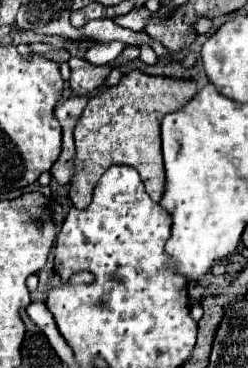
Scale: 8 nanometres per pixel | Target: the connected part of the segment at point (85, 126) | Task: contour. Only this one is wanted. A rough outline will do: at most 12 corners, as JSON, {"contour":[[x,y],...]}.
{"contour":[[123,75],[75,127],[69,197],[87,209],[111,165],[161,201],[161,119],[195,81]]}

